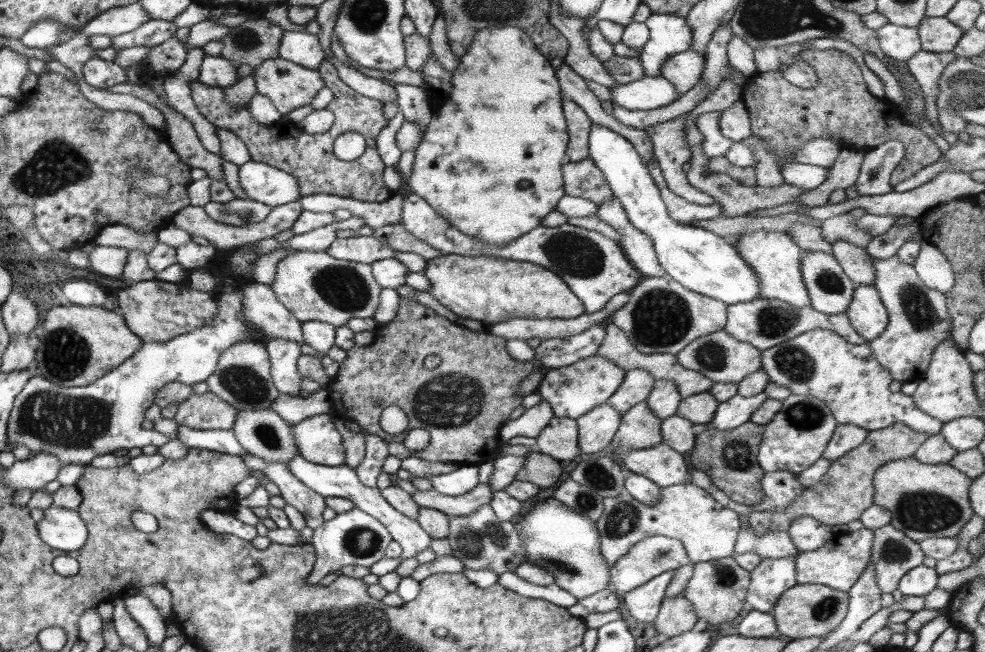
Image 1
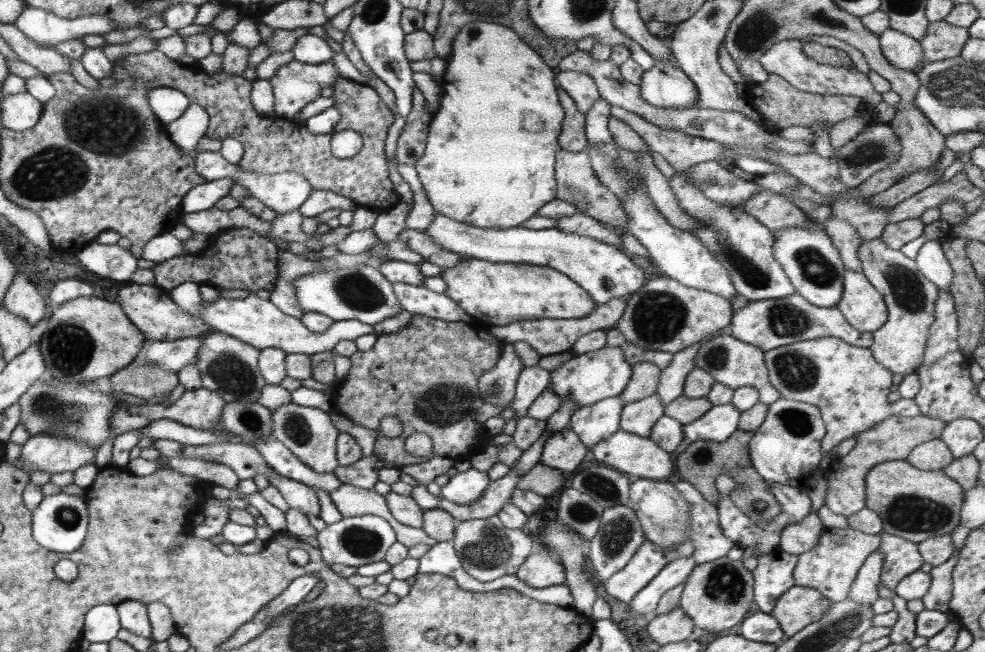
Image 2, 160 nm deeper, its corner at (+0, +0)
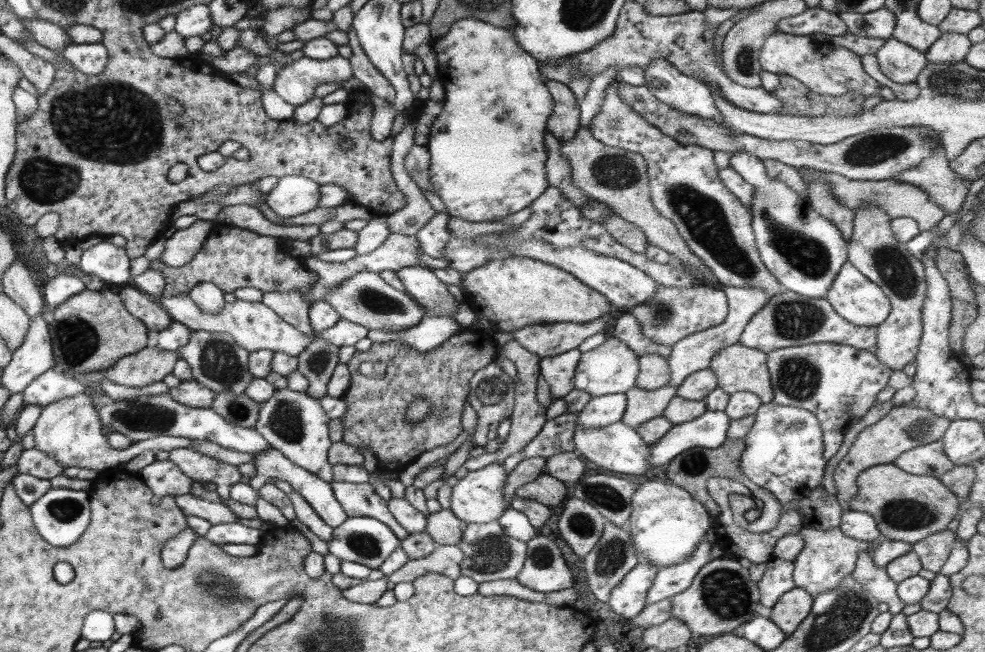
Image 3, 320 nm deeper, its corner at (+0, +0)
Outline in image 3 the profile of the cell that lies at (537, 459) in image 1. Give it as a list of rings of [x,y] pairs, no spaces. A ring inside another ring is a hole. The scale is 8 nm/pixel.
[[[542,473],[532,480],[516,489],[518,497],[537,500],[548,507],[559,506],[568,497],[564,482]]]

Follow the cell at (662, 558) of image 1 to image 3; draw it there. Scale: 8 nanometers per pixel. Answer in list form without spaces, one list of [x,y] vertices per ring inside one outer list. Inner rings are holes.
[[[640,561],[610,593],[608,607],[618,616],[633,619],[647,605],[646,597],[659,567]]]

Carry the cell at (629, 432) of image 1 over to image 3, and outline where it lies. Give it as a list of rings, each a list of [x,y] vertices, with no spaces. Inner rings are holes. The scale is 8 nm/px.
[[[634,385],[625,393],[627,406],[622,422],[632,428],[648,420],[662,417],[672,397],[677,395],[672,385],[666,385],[653,391]]]

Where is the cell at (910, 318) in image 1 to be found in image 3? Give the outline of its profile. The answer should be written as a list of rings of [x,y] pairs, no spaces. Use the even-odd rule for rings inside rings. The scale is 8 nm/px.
[[[876,205],[860,207],[853,215],[853,235],[847,244],[847,261],[866,276],[867,280],[874,282],[880,290],[884,291],[891,308],[889,316],[882,324],[876,327],[876,356],[878,360],[892,370],[903,370],[906,364],[916,360],[920,338],[922,338],[922,308],[926,300],[926,271],[920,259],[917,259],[907,248],[905,243],[901,243],[891,231],[891,218],[883,208]]]

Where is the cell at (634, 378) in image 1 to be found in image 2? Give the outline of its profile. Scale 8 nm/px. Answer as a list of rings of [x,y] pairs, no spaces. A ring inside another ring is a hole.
[[[646,361],[633,364],[632,376],[626,388],[619,394],[620,402],[626,405],[656,393],[660,375],[661,368],[658,365]]]

